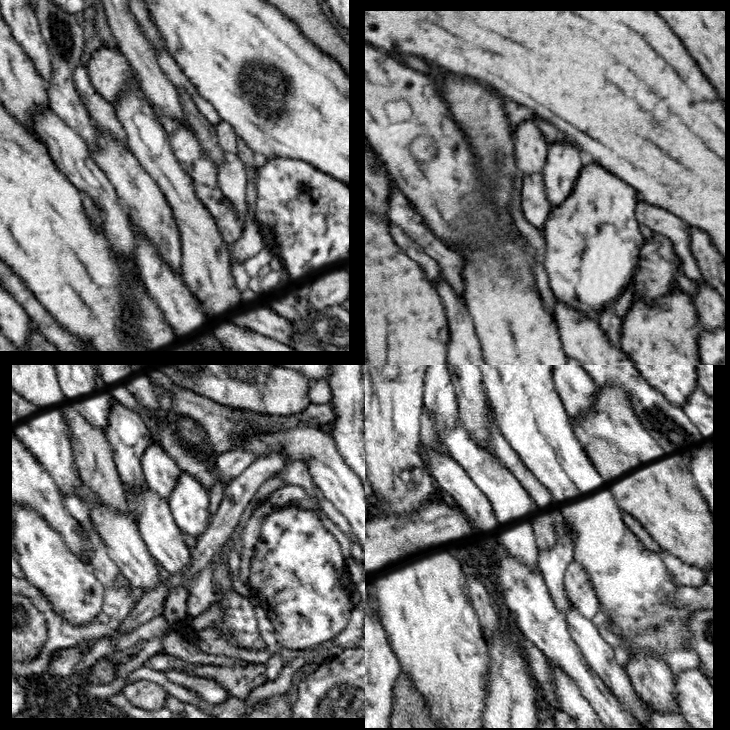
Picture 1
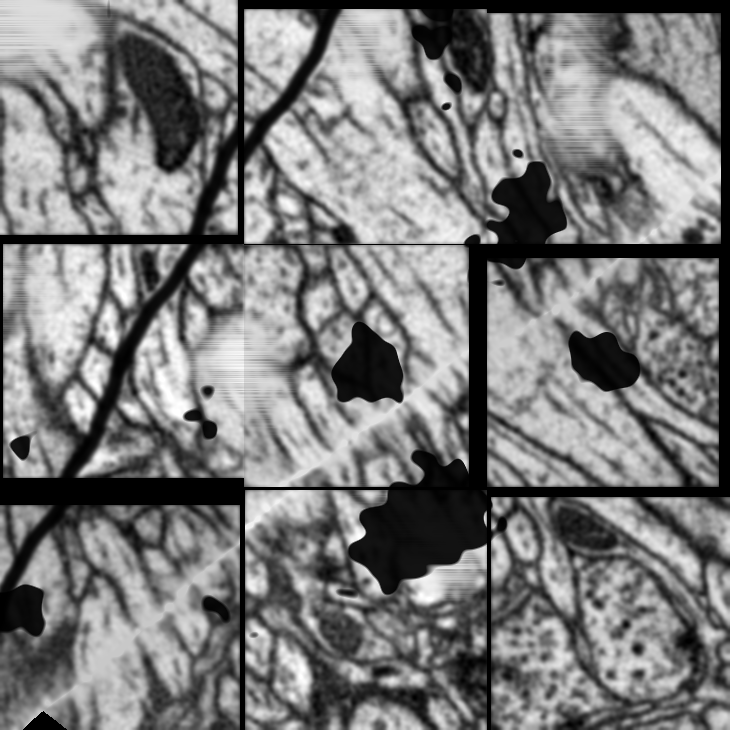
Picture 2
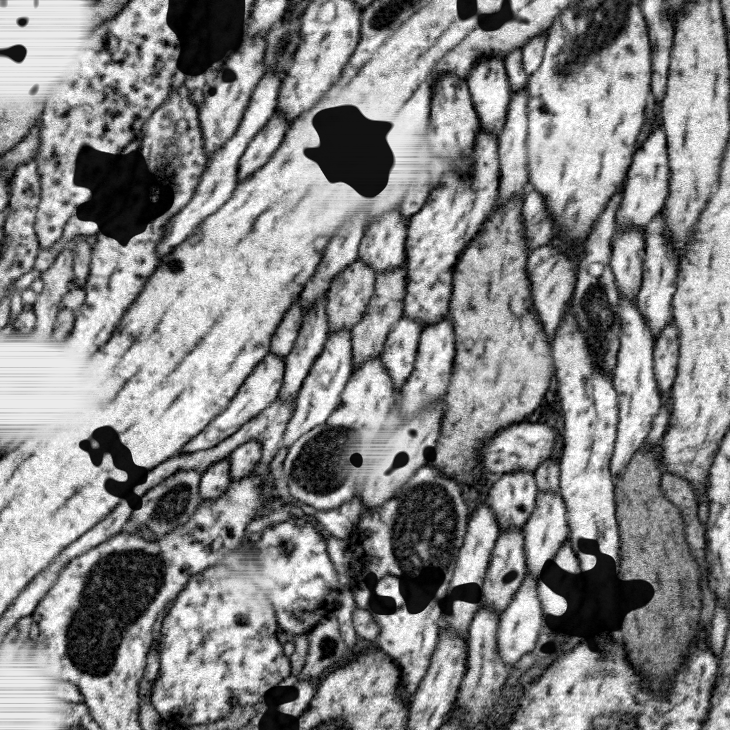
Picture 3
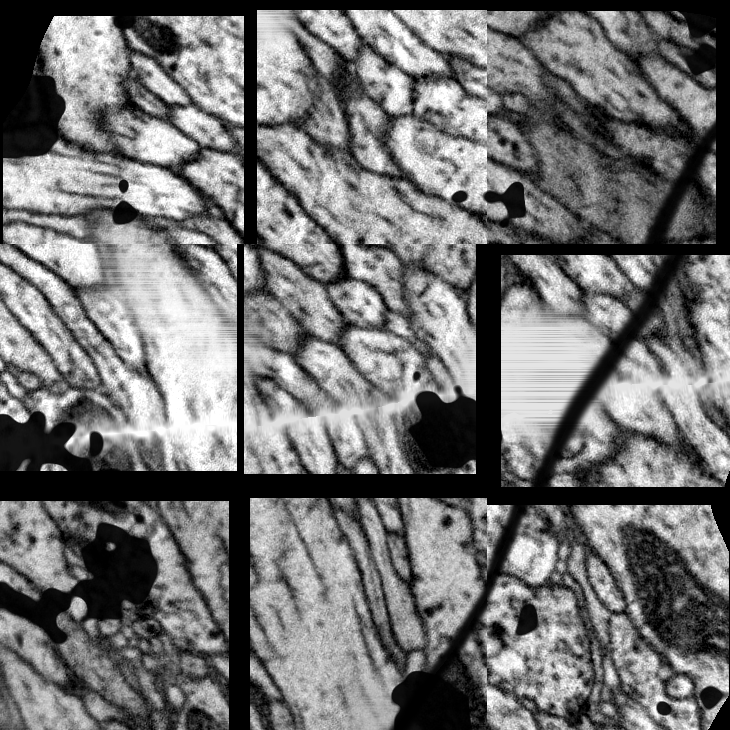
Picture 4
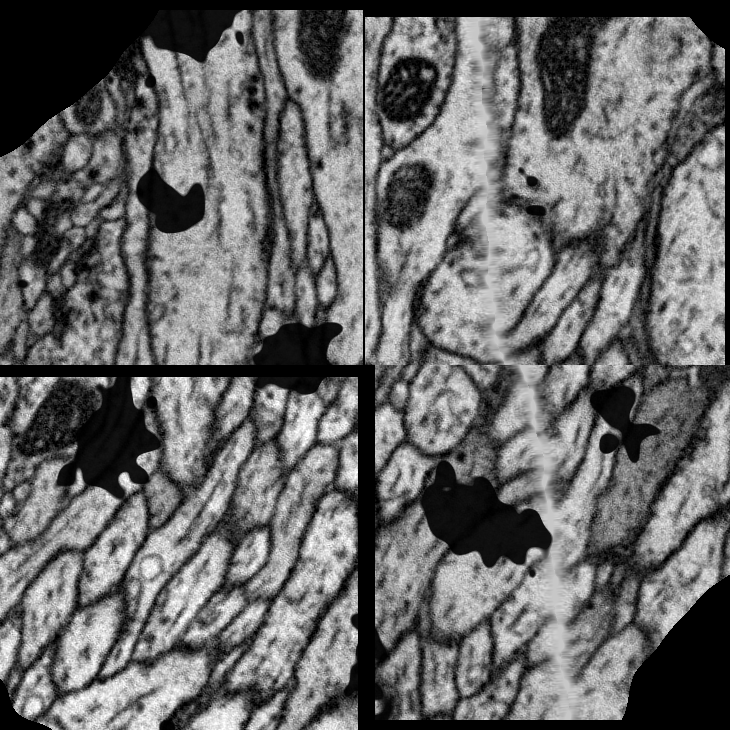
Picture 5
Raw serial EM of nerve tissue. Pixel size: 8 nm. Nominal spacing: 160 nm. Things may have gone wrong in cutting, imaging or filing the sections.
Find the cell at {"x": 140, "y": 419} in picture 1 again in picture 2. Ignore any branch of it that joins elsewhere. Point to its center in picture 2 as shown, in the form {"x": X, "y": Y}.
{"x": 444, "y": 437}

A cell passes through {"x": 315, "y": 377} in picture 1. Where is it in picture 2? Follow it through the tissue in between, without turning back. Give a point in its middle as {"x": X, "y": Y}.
{"x": 688, "y": 455}

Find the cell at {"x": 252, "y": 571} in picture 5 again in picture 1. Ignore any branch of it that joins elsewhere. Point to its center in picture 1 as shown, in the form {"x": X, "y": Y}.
{"x": 715, "y": 346}

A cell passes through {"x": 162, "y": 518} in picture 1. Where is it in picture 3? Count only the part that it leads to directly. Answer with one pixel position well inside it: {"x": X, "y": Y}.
{"x": 320, "y": 394}

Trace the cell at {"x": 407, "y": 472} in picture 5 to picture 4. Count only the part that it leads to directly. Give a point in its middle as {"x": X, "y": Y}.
{"x": 380, "y": 269}

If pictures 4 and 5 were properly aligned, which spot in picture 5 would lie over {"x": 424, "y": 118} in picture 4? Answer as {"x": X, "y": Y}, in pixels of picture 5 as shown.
{"x": 506, "y": 589}

